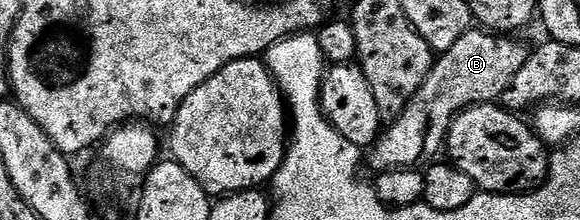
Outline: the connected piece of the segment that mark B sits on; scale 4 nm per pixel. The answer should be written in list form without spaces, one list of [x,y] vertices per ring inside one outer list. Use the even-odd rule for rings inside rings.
[[[473,28],[465,32],[454,48],[443,51],[433,61],[430,76],[426,76],[422,88],[418,88],[410,104],[406,104],[396,121],[376,139],[376,145],[369,153],[372,155],[369,158],[367,155],[367,165],[369,162],[373,171],[379,172],[420,168],[435,159],[435,154],[445,149],[452,121],[469,106],[492,104],[503,99],[506,88],[510,88],[510,80],[514,80],[522,64],[526,64],[529,47],[512,38],[515,37],[501,36],[487,28]]]

